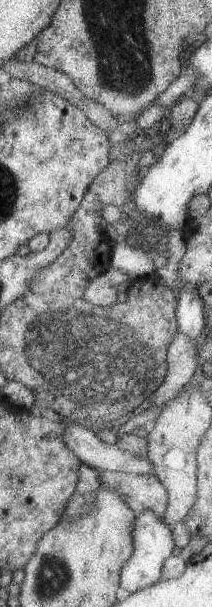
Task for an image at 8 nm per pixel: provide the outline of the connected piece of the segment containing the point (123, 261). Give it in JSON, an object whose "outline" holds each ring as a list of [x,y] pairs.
{"outline":[[[125,242],[113,244],[108,266],[125,273],[130,281],[139,277],[155,277],[151,254],[141,247],[131,247]]]}

